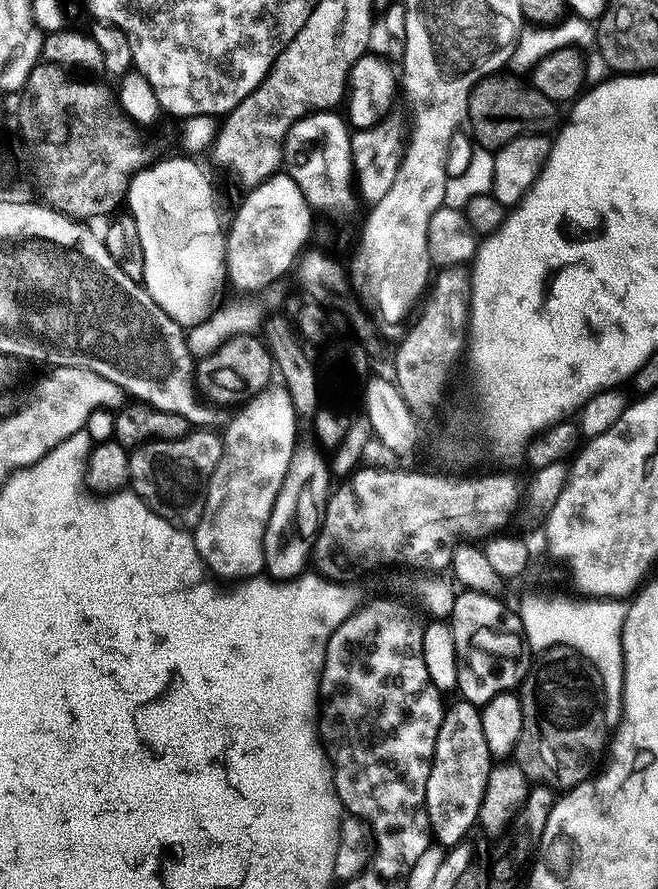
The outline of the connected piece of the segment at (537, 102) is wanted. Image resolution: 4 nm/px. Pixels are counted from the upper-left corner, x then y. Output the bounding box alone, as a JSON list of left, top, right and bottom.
[468,74,561,150]

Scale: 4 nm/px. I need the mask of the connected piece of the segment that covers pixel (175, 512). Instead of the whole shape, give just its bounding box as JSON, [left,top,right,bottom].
[128,430,224,529]

